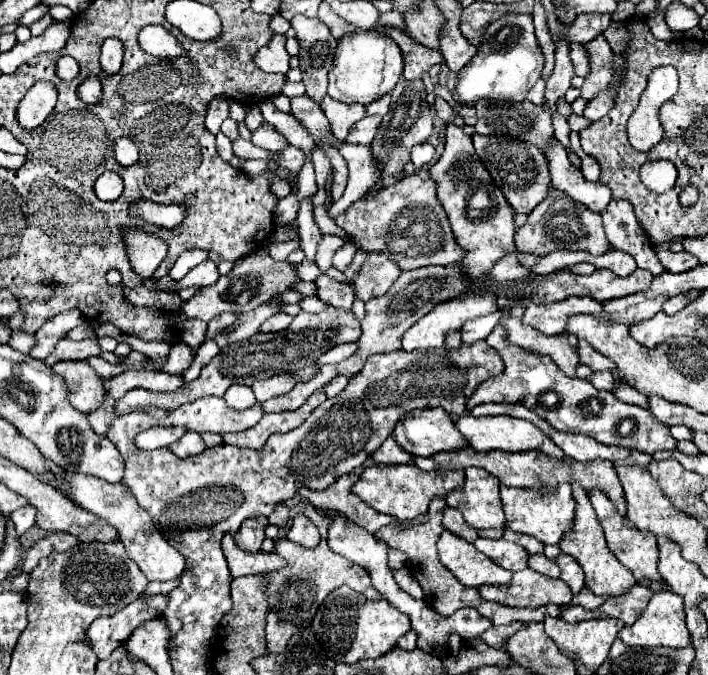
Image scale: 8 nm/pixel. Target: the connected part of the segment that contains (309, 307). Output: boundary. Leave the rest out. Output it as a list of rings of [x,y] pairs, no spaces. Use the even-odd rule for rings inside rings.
[[[306,296],[304,302],[300,302],[300,306],[302,306],[304,312],[310,312],[310,314],[316,314],[316,312],[324,310],[324,302],[316,296]]]

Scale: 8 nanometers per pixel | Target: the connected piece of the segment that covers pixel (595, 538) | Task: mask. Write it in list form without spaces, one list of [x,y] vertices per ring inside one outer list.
[[[572,484],[572,494],[576,498],[576,524],[572,528],[572,534],[566,536],[562,542],[560,542],[560,548],[564,554],[570,554],[578,560],[578,564],[582,566],[584,574],[586,574],[586,586],[596,592],[596,596],[622,596],[626,592],[630,592],[634,586],[636,586],[636,580],[632,576],[632,572],[628,572],[628,568],[624,568],[616,556],[612,556],[612,552],[608,550],[606,546],[606,540],[604,540],[604,532],[600,528],[600,522],[594,514],[594,508],[588,500],[588,494],[584,492],[584,488],[580,488],[580,484]]]

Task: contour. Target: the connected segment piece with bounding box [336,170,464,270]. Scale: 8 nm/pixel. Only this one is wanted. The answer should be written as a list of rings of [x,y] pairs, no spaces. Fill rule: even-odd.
[[[418,170],[392,186],[378,188],[372,198],[360,198],[336,218],[336,224],[348,232],[358,248],[366,252],[384,252],[388,260],[396,260],[396,264],[400,264],[400,270],[430,264],[456,264],[464,258],[464,248],[456,244],[448,216],[436,198],[436,188],[438,184],[432,180],[430,172]]]

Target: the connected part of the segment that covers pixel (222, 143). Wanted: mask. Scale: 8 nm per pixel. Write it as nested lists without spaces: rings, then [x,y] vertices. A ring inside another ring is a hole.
[[[222,132],[216,134],[216,148],[218,148],[218,154],[220,154],[226,162],[230,162],[230,160],[234,158],[234,152],[232,152],[232,140],[226,138]]]

